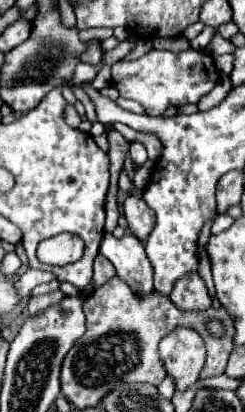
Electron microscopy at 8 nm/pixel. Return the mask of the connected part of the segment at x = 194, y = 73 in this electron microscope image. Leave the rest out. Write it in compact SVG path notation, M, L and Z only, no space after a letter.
M149 51L135 61L117 61L111 67L111 83L119 91L121 97L133 99L143 105L147 115L163 115L169 105L187 105L197 103L205 93L215 87L217 67L213 59L203 51L183 51L175 55L171 51Z

